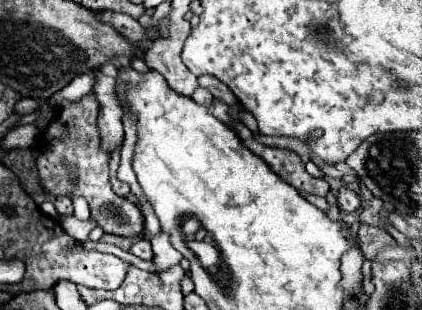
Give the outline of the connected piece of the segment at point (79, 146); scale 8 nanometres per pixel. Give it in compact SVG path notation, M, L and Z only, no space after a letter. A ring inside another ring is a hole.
M94 94L78 100L78 102L66 102L60 114L50 122L46 128L46 146L48 150L38 156L38 174L42 180L42 186L52 192L54 196L84 196L88 200L92 218L96 224L104 228L108 234L116 236L142 236L144 234L144 216L140 208L114 194L112 184L110 184L110 174L108 174L108 162L110 162L110 152L100 152L100 130L96 128L96 118L98 118L98 102ZM64 162L72 162L78 170L78 182L72 184L68 180L68 172Z

